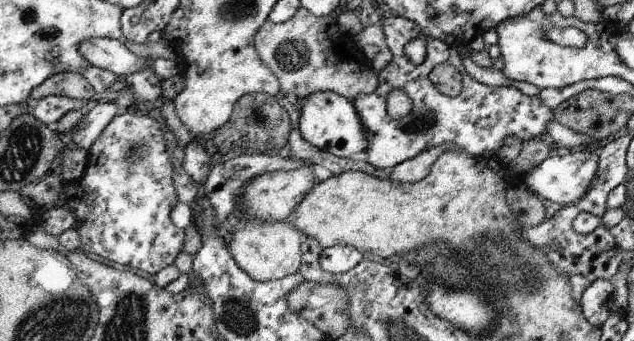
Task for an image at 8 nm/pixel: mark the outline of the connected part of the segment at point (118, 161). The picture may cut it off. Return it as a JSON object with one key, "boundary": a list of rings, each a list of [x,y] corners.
{"boundary":[[[133,111],[122,116],[115,116],[111,123],[103,130],[103,133],[96,139],[96,142],[88,150],[88,159],[85,166],[85,170],[80,179],[73,182],[67,182],[62,188],[60,193],[61,201],[59,206],[68,209],[75,218],[74,229],[77,232],[79,238],[79,249],[83,253],[94,253],[95,256],[101,256],[105,260],[111,260],[123,266],[129,268],[135,268],[135,270],[143,270],[147,274],[155,275],[157,272],[164,270],[167,266],[173,265],[177,255],[182,252],[185,240],[185,234],[183,229],[179,229],[172,222],[172,211],[178,204],[177,192],[175,192],[175,186],[173,186],[173,162],[171,162],[171,156],[167,152],[167,146],[165,146],[165,136],[163,136],[163,130],[159,126],[157,120],[149,118],[147,116],[137,116]]]}

